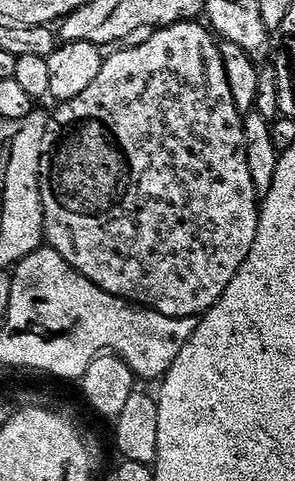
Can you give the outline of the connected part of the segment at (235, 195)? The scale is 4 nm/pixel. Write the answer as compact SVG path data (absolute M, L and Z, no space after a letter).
M188 23L171 24L168 28L153 31L151 35L144 39L142 46L134 46L133 48L124 46L119 50L113 51L116 53L113 56L109 55L105 59L98 78L94 78L91 86L82 94L78 94L78 98L68 100L65 104L61 104L55 109L57 112L56 116L54 112L54 128L55 131L57 128L60 133L57 134L56 141L53 144L51 141L50 151L40 166L40 201L44 207L44 235L47 247L52 248L68 265L75 268L77 272L81 272L90 282L97 284L103 292L109 292L110 295L117 296L120 300L127 300L128 303L141 308L150 308L153 312L162 314L166 318L199 318L220 301L222 294L226 290L226 286L230 286L234 274L238 274L242 262L246 262L246 258L250 254L250 246L254 246L254 238L258 234L258 222L260 221L261 201L258 199L258 196L256 200L258 181L250 178L248 151L244 145L244 116L234 106L234 94L230 94L230 82L226 82L224 59L220 57L220 44L217 37L203 23L200 23L201 25Z

